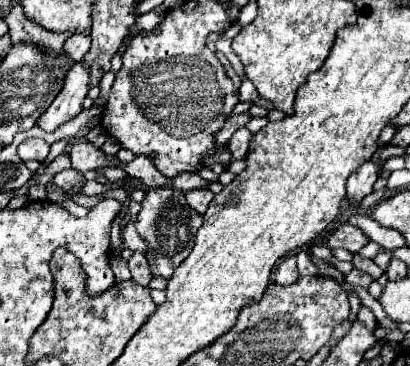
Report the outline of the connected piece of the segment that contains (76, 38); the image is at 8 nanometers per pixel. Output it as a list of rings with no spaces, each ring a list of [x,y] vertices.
[[[74,34],[66,40],[64,44],[66,54],[70,54],[70,58],[74,58],[74,62],[80,62],[84,58],[84,54],[90,50],[90,36],[86,34]]]

